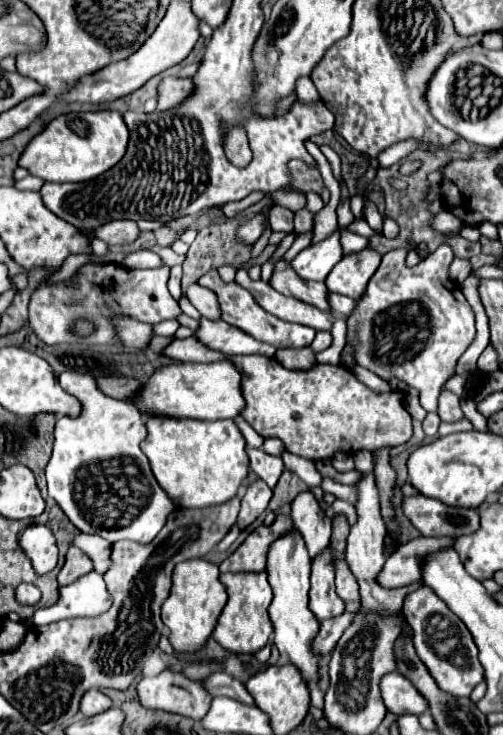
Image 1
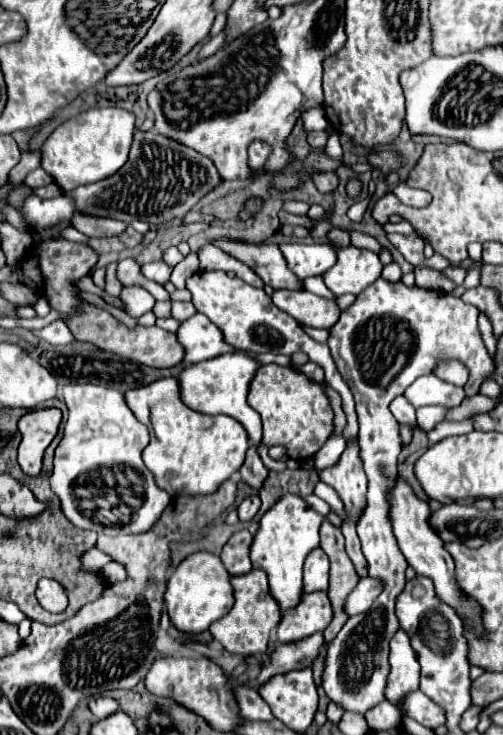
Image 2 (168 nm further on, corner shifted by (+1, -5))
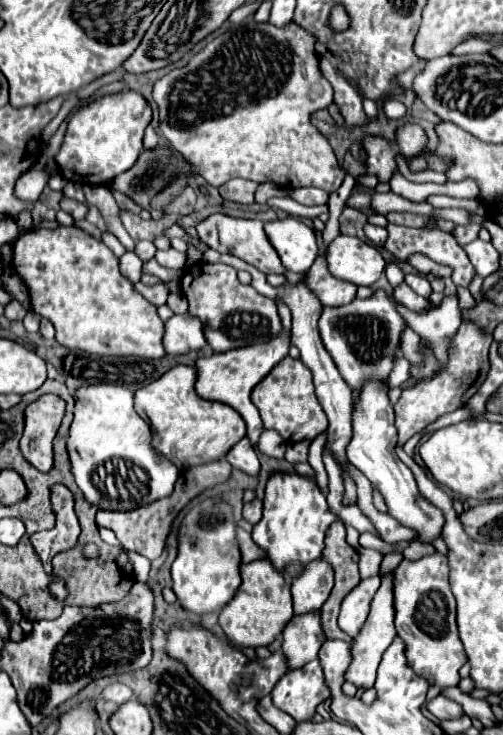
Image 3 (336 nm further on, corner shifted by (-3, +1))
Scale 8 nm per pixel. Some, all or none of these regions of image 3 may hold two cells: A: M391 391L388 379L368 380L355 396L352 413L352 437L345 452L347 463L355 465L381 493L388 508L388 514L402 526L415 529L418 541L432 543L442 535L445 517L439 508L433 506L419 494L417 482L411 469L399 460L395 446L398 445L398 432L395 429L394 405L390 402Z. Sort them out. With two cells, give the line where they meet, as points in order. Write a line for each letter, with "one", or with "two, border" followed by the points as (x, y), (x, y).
A: one

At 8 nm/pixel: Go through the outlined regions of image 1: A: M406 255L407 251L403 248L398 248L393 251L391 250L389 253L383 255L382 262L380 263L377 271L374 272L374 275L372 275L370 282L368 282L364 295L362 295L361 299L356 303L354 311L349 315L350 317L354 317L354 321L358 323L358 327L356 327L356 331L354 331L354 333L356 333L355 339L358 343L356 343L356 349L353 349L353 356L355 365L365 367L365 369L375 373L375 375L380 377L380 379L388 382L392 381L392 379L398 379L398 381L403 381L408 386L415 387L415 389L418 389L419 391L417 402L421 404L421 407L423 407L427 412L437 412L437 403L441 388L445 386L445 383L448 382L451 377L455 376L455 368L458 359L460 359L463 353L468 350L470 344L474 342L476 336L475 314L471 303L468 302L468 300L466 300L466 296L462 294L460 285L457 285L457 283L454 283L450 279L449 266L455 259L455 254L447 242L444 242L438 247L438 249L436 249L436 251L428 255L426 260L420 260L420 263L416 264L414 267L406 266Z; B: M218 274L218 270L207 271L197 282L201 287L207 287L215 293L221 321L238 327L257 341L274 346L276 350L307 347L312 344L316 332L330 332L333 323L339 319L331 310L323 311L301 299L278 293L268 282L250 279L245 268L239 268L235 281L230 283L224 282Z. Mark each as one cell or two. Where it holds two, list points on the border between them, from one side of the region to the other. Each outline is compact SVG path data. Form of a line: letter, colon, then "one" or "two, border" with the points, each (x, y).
A: one
B: two, border (235, 279), (266, 311), (284, 320), (306, 324), (317, 331)

